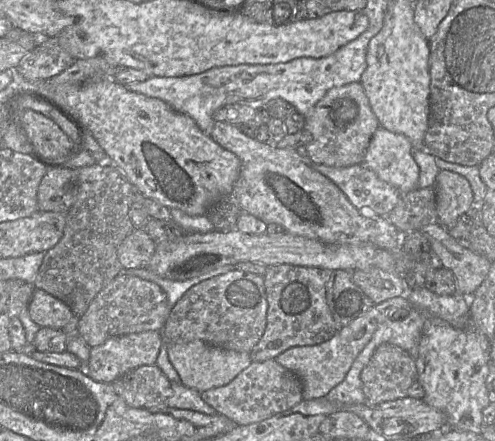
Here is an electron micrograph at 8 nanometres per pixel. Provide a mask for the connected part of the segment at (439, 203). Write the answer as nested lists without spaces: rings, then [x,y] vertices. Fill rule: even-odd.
[[[440,170],[434,187],[437,216],[441,226],[453,226],[464,213],[474,207],[473,191],[465,177]]]

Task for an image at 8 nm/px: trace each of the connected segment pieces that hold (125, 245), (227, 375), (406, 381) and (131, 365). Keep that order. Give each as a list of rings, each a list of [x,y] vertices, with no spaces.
[[[134,229],[118,248],[118,259],[124,269],[147,268],[156,243],[143,229]]]
[[[200,340],[167,343],[167,350],[169,360],[178,372],[182,384],[198,392],[227,385],[252,363],[248,352],[228,350]]]
[[[379,345],[361,372],[365,405],[408,397],[408,390],[418,379],[416,359],[400,347]]]
[[[145,331],[111,337],[103,344],[91,347],[90,358],[84,366],[84,370],[98,382],[113,383],[119,377],[140,366],[156,364],[162,344],[163,334],[161,331]]]

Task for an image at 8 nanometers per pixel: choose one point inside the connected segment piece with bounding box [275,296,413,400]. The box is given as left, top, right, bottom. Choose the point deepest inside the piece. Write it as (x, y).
(321, 367)

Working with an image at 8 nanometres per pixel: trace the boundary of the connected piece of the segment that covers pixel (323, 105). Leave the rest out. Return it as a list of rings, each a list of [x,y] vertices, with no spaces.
[[[360,82],[330,89],[306,116],[305,127],[313,136],[306,146],[311,162],[331,167],[349,167],[361,164],[369,143],[380,127],[369,99]]]

